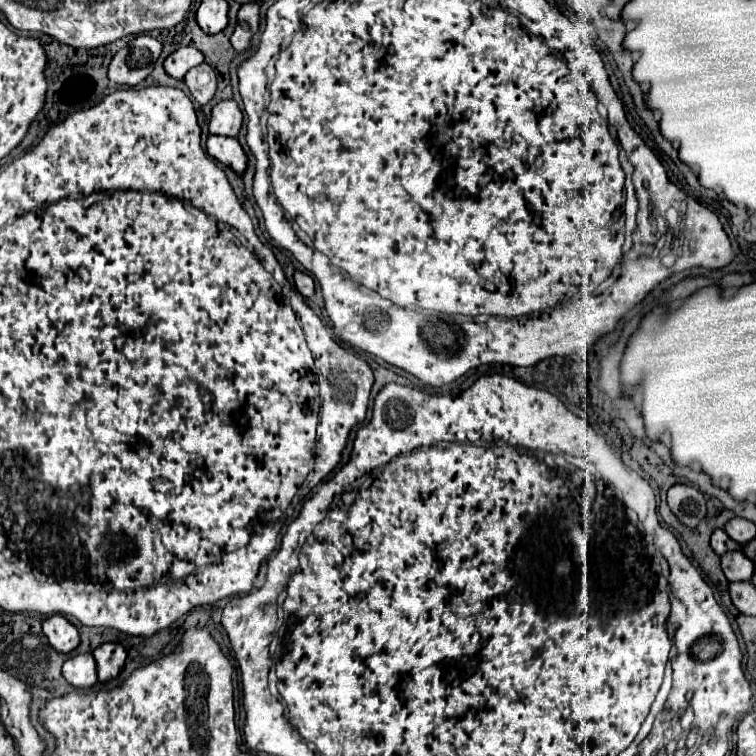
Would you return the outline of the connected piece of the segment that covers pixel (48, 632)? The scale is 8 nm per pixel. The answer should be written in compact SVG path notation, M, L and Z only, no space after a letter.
M51 616L43 620L43 632L49 644L57 652L73 652L79 646L79 632L77 628L63 616Z

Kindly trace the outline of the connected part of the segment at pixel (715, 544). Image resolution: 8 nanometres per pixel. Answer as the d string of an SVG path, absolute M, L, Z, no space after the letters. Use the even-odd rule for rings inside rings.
M715 530L713 534L711 534L711 548L715 550L715 554L725 554L725 552L729 552L729 550L739 550L741 546L737 544L737 542L733 542L733 540L729 540L729 536L723 532L723 530Z

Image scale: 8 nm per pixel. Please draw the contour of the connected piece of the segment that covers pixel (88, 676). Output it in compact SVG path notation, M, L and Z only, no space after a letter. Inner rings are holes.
M75 654L63 664L65 680L75 688L89 688L97 682L97 666L93 654Z

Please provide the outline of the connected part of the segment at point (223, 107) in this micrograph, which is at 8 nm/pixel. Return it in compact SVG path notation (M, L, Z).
M219 100L211 110L209 132L221 136L237 136L243 122L243 114L235 100Z

